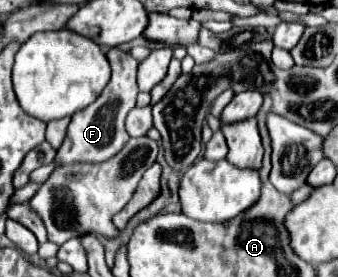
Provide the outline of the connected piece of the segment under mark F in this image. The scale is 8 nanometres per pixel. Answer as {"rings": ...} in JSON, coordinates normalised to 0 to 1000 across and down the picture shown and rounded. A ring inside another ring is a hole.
{"rings":[[[334,170],[317,184],[317,213],[328,227],[328,292],[317,300],[317,314],[305,321],[305,336],[251,394],[228,401],[210,422],[192,509],[180,516],[180,531],[169,538],[169,560],[151,588],[121,596],[115,610],[104,610],[86,639],[92,661],[133,661],[139,639],[157,625],[157,610],[169,610],[175,596],[198,596],[198,588],[305,588],[317,574],[328,574],[334,560],[346,560],[358,545],[358,531],[382,509],[382,487],[370,473],[370,422],[376,408],[399,386],[405,365],[405,220]]]}

